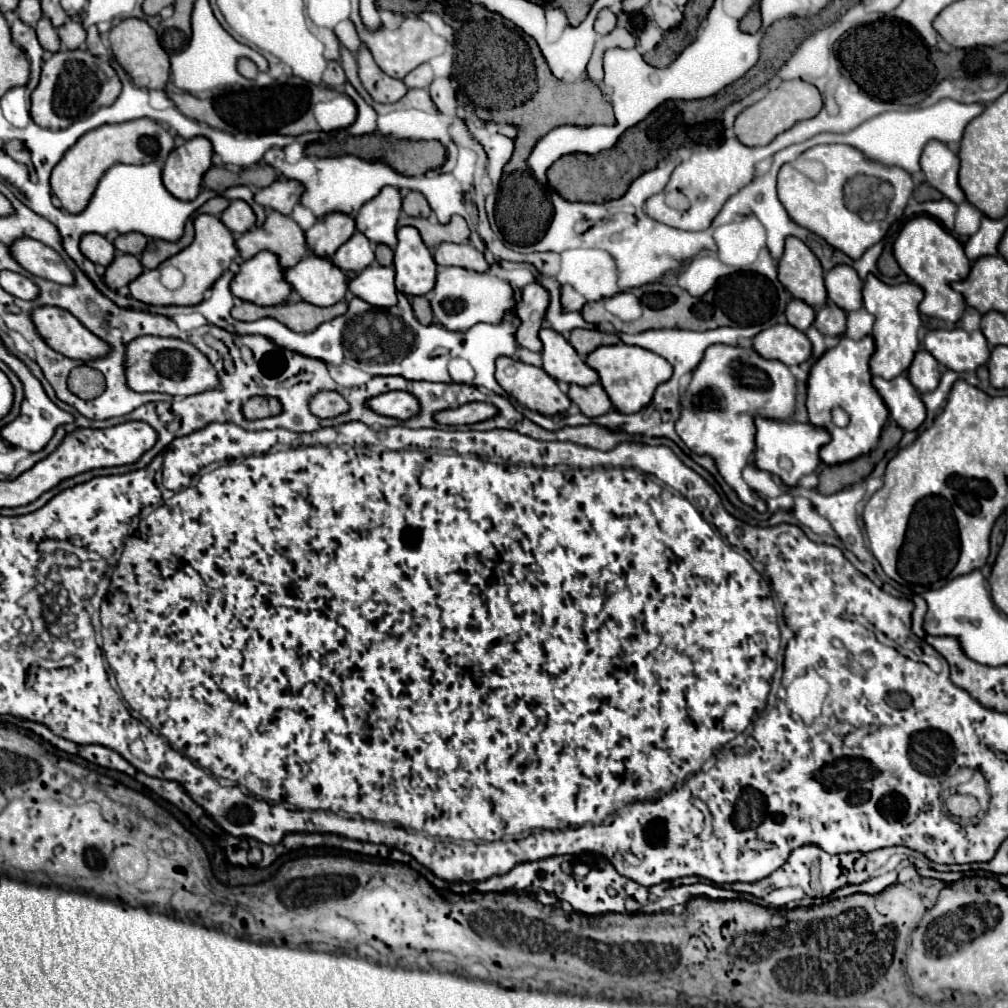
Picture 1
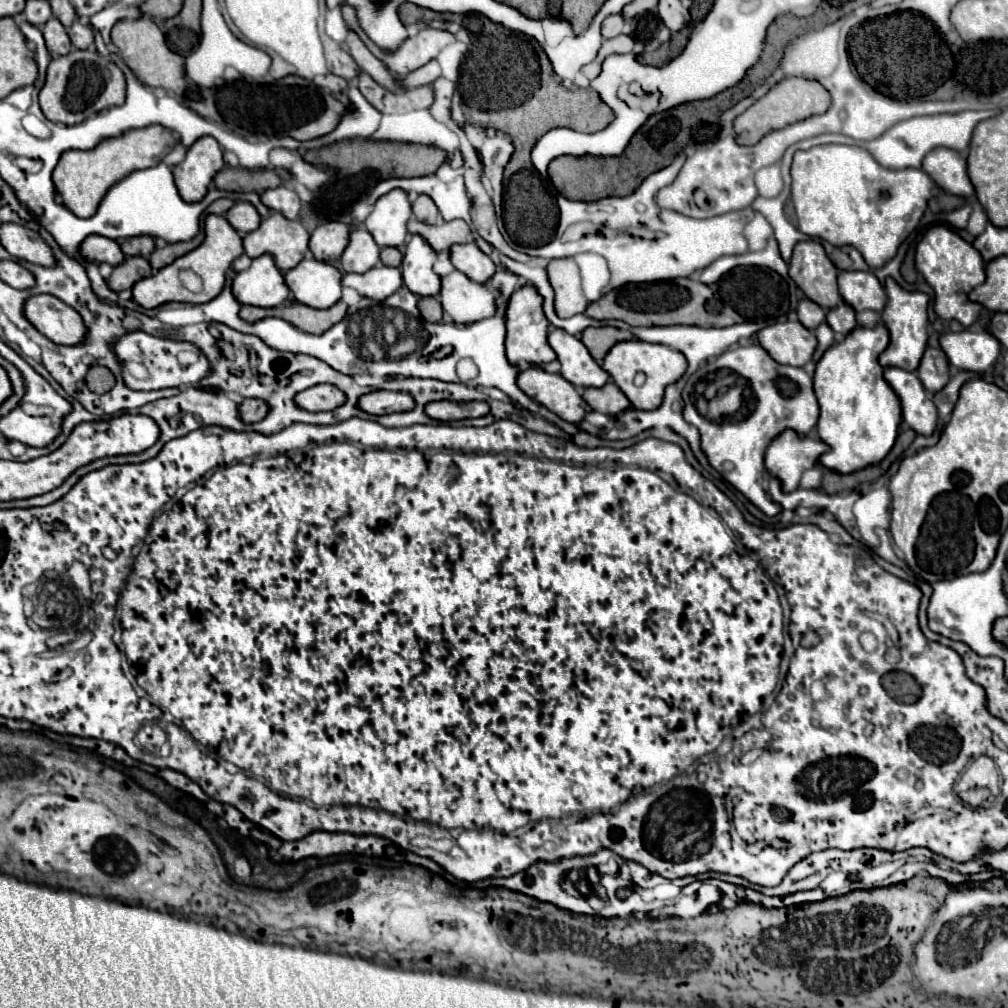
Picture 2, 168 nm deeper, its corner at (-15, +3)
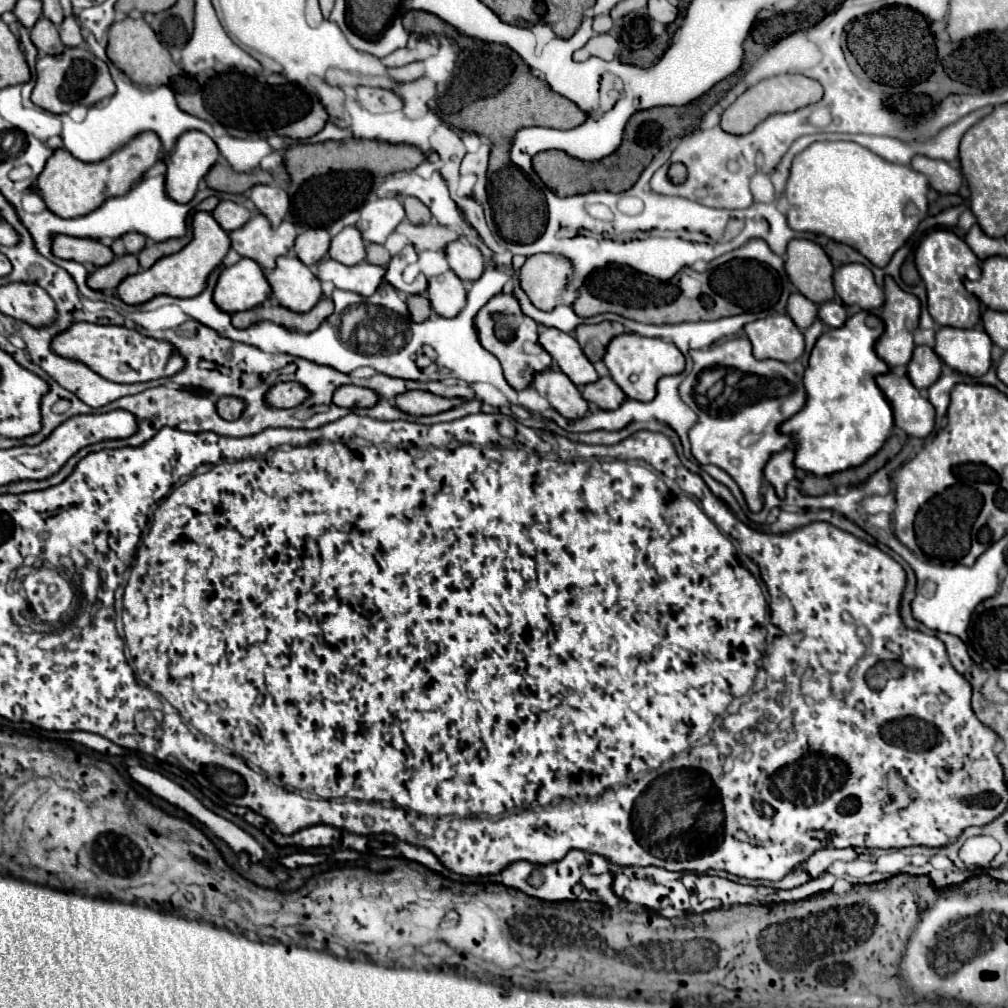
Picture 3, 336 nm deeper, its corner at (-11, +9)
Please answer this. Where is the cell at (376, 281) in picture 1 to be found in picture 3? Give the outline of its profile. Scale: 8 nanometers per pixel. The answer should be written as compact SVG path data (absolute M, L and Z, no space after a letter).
M324 259L318 263L316 275L320 277L320 281L332 281L336 285L336 289L354 291L364 297L370 297L382 283L386 269L380 265L372 265L368 261L348 267L334 259Z

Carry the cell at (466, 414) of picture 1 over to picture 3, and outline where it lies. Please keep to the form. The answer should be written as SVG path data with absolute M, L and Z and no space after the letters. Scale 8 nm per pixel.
M408 391L396 397L396 407L410 415L436 415L440 411L448 411L464 403L464 399L446 399L428 391Z

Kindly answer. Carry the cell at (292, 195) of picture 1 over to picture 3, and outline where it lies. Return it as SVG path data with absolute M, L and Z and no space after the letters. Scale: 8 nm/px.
M256 185L250 189L250 201L256 205L256 209L266 215L272 225L280 225L284 215L290 209L290 197L288 193L278 185Z

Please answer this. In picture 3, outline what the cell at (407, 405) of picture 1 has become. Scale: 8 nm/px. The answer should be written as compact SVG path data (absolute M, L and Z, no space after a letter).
M342 385L336 389L334 399L338 407L348 407L348 409L368 409L378 403L378 395L372 389L358 387L358 385Z

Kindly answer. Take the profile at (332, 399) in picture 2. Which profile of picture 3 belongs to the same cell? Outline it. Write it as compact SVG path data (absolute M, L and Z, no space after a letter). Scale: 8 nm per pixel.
M278 383L266 393L266 401L272 407L288 409L304 403L310 397L310 391L300 383Z

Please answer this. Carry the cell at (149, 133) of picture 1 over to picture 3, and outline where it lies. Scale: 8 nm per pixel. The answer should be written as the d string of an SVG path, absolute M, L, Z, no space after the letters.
M152 131L138 133L126 145L122 145L112 155L96 163L78 161L76 157L72 157L70 151L56 149L52 157L48 159L44 171L40 173L36 187L40 189L40 195L46 201L46 207L52 209L52 213L66 219L80 217L100 207L104 199L114 195L124 195L132 187L132 183L140 179L156 163L160 149L162 149L162 143L158 135Z

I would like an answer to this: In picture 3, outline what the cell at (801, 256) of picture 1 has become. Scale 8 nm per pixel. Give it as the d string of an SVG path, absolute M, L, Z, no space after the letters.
M792 239L786 255L786 273L804 297L818 305L834 297L832 263L820 245L808 239Z

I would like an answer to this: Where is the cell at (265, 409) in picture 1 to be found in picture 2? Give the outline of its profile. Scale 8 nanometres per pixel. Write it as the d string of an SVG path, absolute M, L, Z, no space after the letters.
M244 399L240 405L238 405L238 417L240 421L244 423L256 423L256 421L262 421L268 413L268 405L260 399Z

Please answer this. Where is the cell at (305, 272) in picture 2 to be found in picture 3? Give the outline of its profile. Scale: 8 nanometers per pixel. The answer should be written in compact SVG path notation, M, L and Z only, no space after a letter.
M296 255L278 257L276 269L268 273L268 283L278 301L298 313L312 309L322 293L322 283L308 265L304 265Z

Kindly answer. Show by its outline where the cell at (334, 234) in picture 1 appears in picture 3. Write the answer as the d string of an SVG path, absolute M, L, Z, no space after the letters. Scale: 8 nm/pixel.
M308 229L296 237L294 251L304 261L308 267L320 263L320 259L328 253L330 249L330 233L326 229Z

